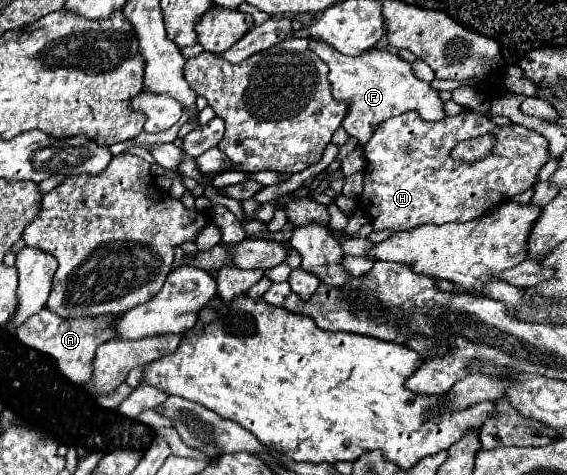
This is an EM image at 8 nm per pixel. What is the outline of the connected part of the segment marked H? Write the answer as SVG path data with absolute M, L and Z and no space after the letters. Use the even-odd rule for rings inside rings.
M408 111L384 121L366 143L364 157L366 157L366 169L364 169L364 191L360 197L360 205L370 215L374 231L382 231L382 229L406 231L424 223L444 225L444 223L466 223L478 219L492 207L530 189L536 183L536 175L540 167L546 161L550 161L548 141L540 133L526 129L522 125L498 127L480 113L460 113L452 117L446 115L440 121L424 121L418 111ZM484 133L496 135L496 147L492 155L476 163L460 163L450 157L450 151L454 149L456 143L460 143L466 137L480 137Z

